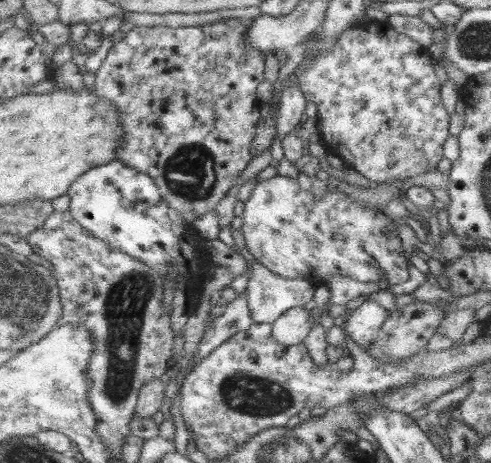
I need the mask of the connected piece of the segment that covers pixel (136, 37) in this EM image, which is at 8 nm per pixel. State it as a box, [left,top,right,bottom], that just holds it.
[93,18,266,223]

